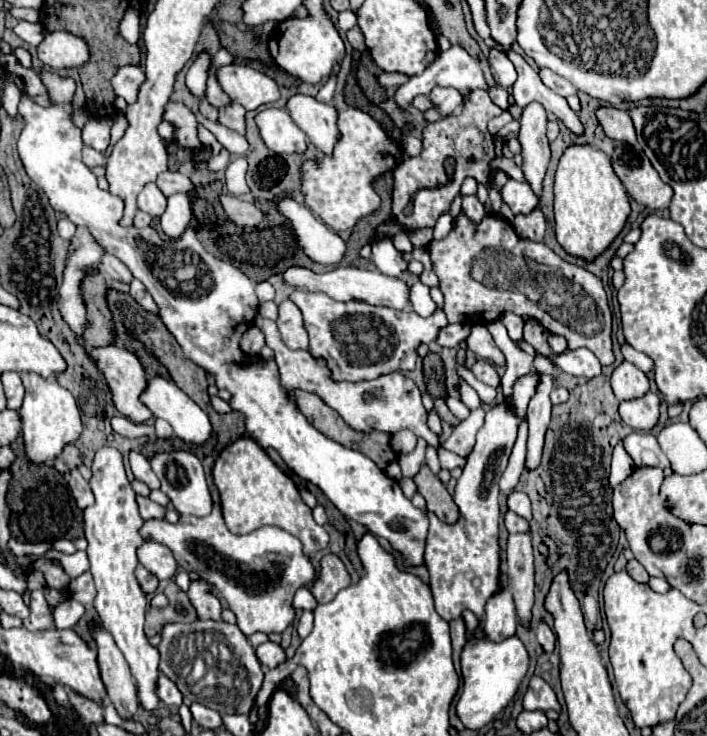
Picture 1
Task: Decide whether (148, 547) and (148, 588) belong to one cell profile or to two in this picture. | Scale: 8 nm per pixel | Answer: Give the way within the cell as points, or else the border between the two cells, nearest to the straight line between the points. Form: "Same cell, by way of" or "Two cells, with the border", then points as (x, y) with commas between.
Two cells, with the border (140, 563), (143, 566), (145, 566), (145, 568), (147, 568), (147, 570), (149, 570), (151, 574), (154, 574), (160, 581)

